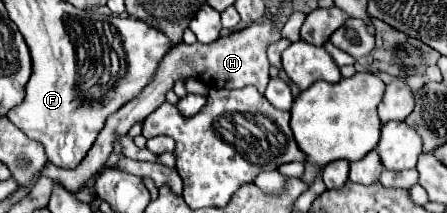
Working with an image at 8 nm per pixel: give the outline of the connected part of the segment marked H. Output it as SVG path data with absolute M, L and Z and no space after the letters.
M257 22L239 32L229 34L225 38L219 38L211 44L195 42L193 46L187 46L187 44L175 46L173 52L167 52L165 60L161 60L161 68L157 68L157 72L153 74L153 80L141 90L141 96L129 100L129 104L121 106L113 116L109 116L109 120L105 122L105 128L101 130L99 138L95 140L93 148L91 148L91 152L85 156L85 160L77 168L65 170L65 168L57 168L53 164L45 164L43 172L39 172L39 176L47 176L47 178L63 184L67 190L77 192L83 186L83 182L93 178L105 166L109 154L113 152L113 144L117 142L117 134L129 132L129 128L135 122L145 120L153 110L157 110L165 102L167 90L171 90L177 80L187 82L187 80L195 78L195 80L205 82L211 88L215 88L215 86L217 88L243 88L243 86L251 84L251 86L259 88L259 92L263 94L267 88L267 82L270 80L271 67L265 50L269 44L273 44L281 38L281 28L283 28L283 24L279 24L279 22Z

